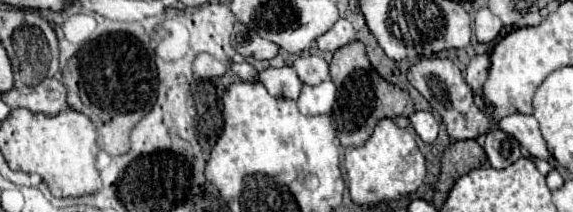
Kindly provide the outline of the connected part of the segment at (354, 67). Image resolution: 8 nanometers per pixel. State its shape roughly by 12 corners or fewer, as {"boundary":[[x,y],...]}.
{"boundary":[[360,41],[334,53],[330,77],[344,147],[380,119],[414,113],[410,95],[372,69]]}

